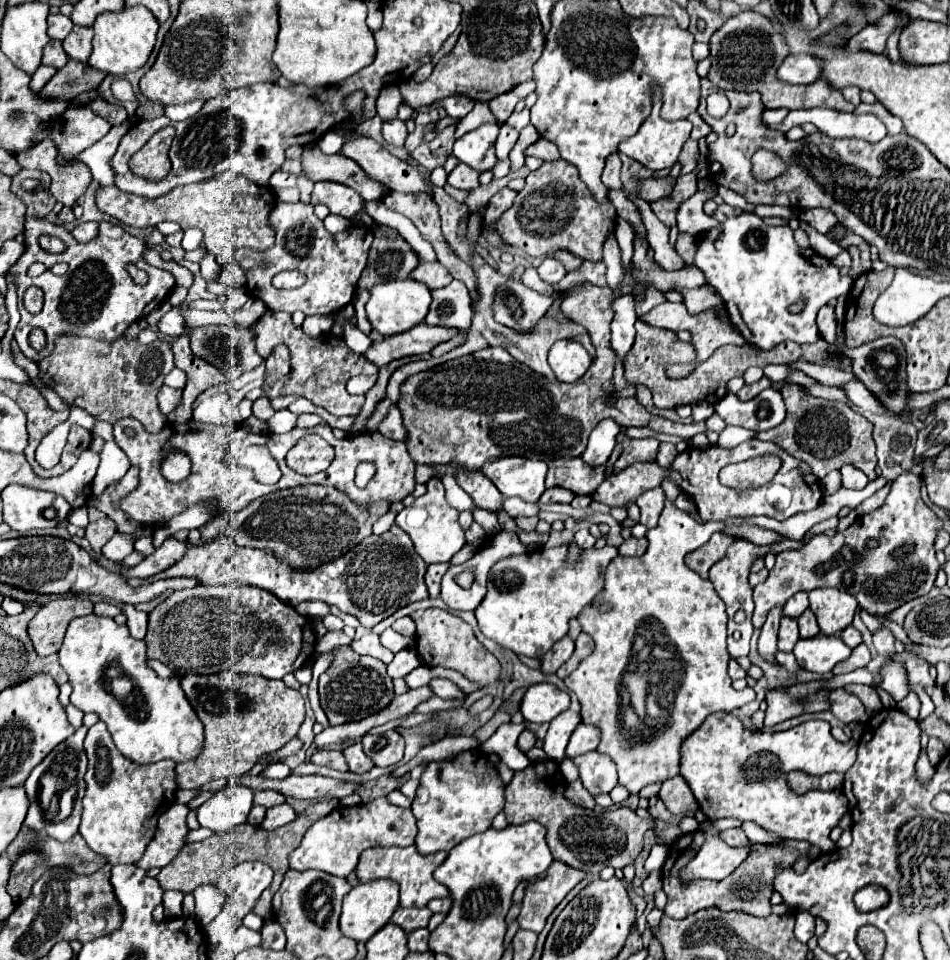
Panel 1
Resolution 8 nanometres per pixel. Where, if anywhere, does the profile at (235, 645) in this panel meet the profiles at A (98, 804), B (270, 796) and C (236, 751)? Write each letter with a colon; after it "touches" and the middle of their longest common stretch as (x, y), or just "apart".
A: apart
B: apart
C: touches (235, 672)

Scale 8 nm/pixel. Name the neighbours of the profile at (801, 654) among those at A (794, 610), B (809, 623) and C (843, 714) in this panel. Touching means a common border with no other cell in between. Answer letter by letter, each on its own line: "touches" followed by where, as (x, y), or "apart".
A: apart
B: touches (810, 637)
C: apart

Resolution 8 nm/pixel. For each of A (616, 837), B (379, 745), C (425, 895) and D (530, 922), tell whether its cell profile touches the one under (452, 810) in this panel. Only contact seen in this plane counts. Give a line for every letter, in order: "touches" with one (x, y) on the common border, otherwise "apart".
A: touches (505, 797)
B: apart
C: touches (429, 853)
D: apart

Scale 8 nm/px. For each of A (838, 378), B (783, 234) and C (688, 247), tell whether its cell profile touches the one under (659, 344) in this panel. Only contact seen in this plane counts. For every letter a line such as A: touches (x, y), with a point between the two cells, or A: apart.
A: touches (822, 365)
B: touches (781, 343)
C: apart

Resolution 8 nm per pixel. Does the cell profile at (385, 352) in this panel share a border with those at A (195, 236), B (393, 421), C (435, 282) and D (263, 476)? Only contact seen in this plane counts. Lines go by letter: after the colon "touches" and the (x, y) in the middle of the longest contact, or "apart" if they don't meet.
A: apart
B: apart
C: apart
D: apart

